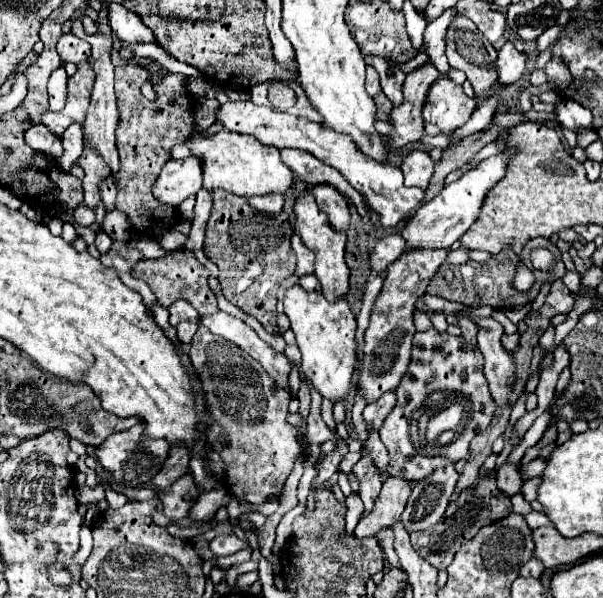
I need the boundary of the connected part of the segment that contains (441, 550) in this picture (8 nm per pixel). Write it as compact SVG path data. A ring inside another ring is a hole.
M491 471L485 479L479 481L477 487L465 489L455 503L449 503L445 515L441 517L441 521L437 525L429 527L427 531L423 531L419 535L413 533L411 543L413 543L415 551L419 551L419 555L423 555L423 559L427 559L433 567L447 569L451 565L455 553L459 551L461 543L473 539L481 527L491 525L493 521L499 521L499 519L507 517L509 513L511 513L511 499L507 495L499 493L499 489L495 487L495 473ZM425 541L427 541L427 545L425 545Z

